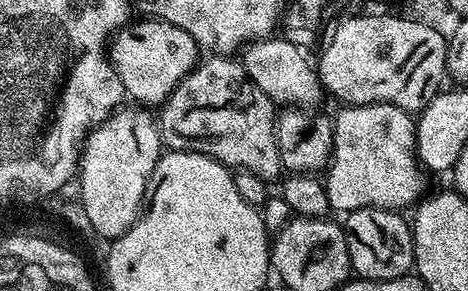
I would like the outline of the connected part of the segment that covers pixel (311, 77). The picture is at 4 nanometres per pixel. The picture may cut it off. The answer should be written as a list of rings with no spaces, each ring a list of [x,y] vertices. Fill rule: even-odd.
[[[272,36],[244,46],[241,62],[256,86],[271,98],[274,104],[285,107],[313,107],[323,97],[321,81],[316,68],[308,63],[302,48],[291,44],[284,37]]]

